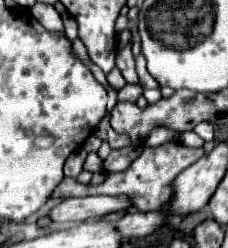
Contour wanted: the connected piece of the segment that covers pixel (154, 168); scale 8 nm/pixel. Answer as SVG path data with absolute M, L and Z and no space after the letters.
M165 142L161 146L143 146L141 154L129 164L127 170L123 172L107 172L105 180L101 184L81 184L75 178L65 176L61 180L61 184L53 190L51 198L83 198L83 196L97 196L97 194L105 194L105 196L127 196L131 200L131 204L139 210L139 208L163 208L169 198L171 198L171 182L173 178L185 170L187 166L191 166L193 162L197 162L203 156L203 148L187 148L179 142Z

